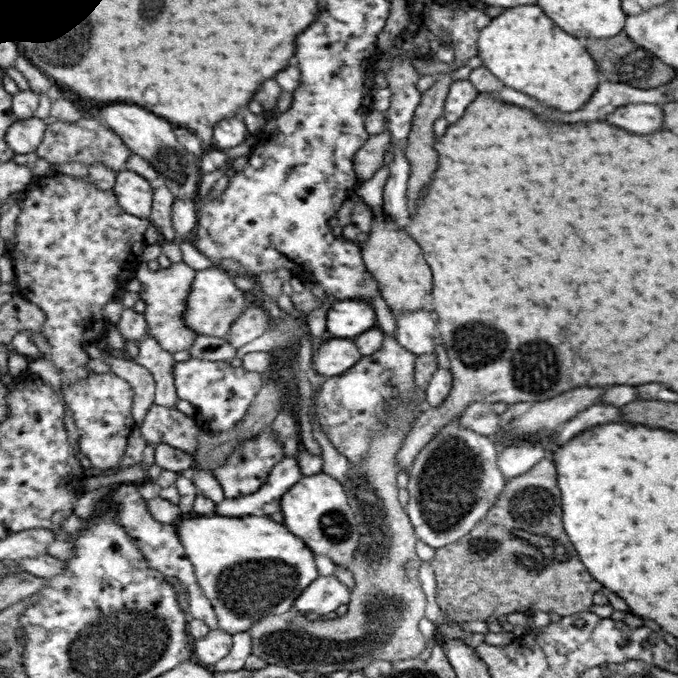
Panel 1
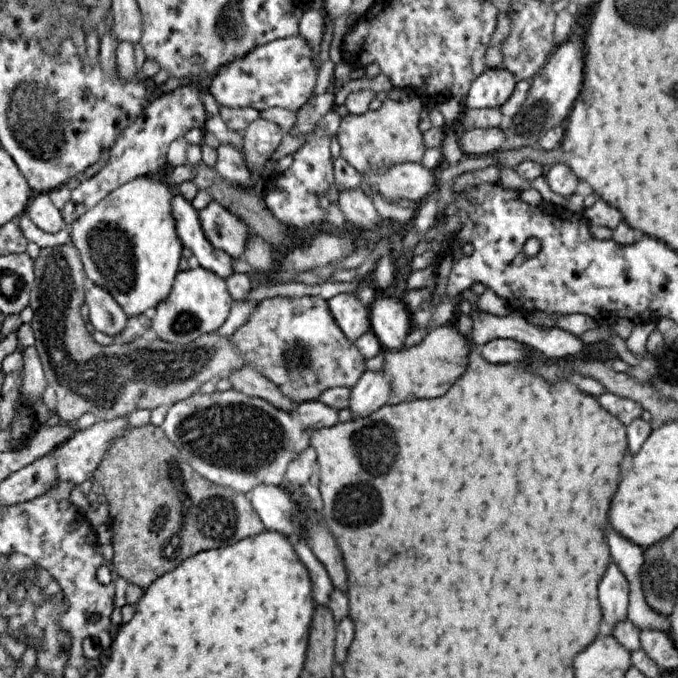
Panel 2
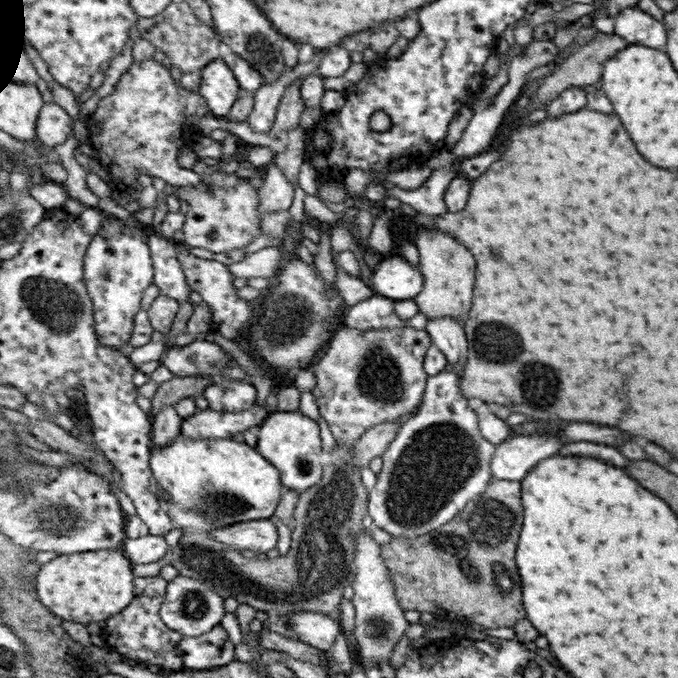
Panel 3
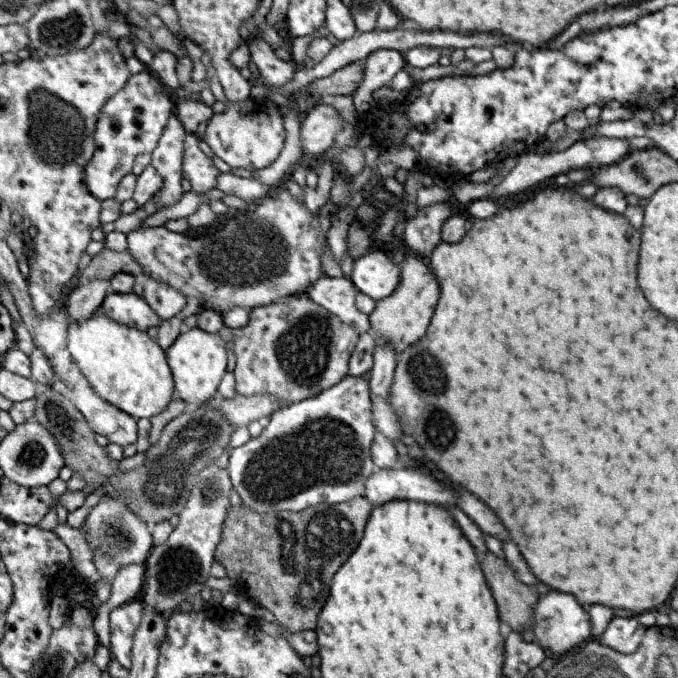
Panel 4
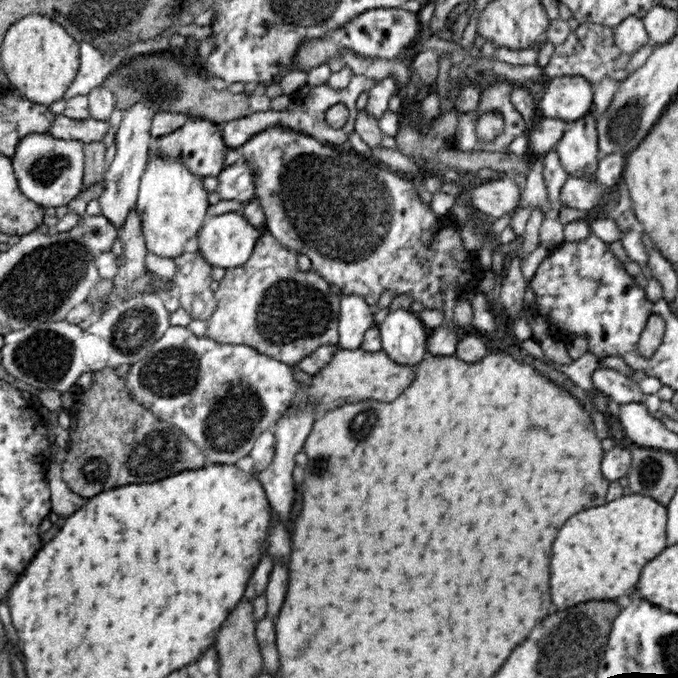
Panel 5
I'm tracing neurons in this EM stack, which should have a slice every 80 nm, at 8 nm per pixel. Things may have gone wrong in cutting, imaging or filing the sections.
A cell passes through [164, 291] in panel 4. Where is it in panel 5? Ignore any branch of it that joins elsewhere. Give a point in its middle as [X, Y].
[236, 183]

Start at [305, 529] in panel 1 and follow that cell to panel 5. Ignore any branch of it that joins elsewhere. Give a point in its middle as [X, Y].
[226, 241]

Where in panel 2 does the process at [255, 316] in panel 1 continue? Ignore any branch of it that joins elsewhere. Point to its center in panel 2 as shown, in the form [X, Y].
[359, 211]

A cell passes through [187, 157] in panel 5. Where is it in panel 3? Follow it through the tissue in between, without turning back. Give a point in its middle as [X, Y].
[209, 425]

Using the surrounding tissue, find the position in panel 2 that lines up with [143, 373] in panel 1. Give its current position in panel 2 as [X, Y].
[313, 116]

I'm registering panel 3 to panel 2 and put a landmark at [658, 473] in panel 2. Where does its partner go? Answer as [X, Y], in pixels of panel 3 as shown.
[638, 101]

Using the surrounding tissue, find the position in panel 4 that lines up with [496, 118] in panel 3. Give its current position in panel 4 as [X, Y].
[533, 179]

